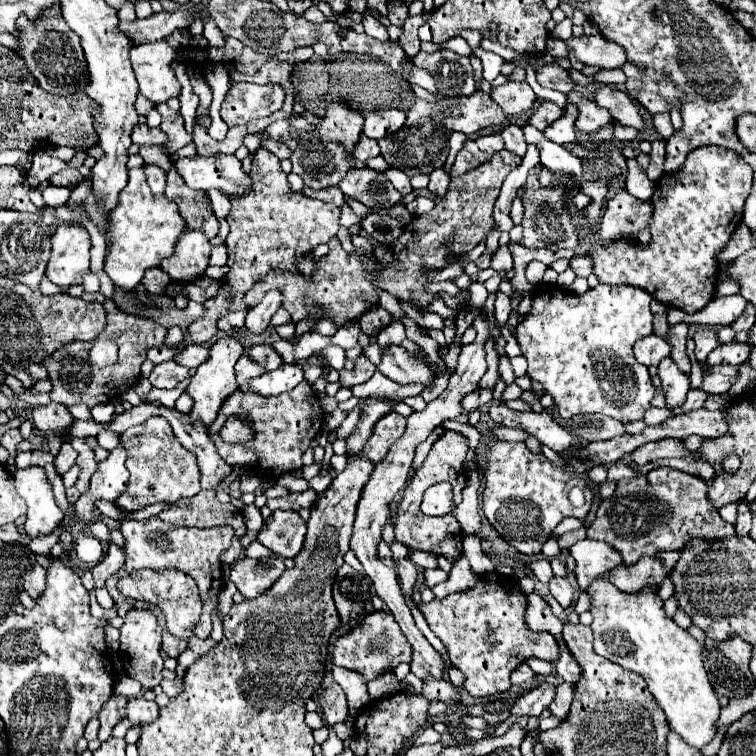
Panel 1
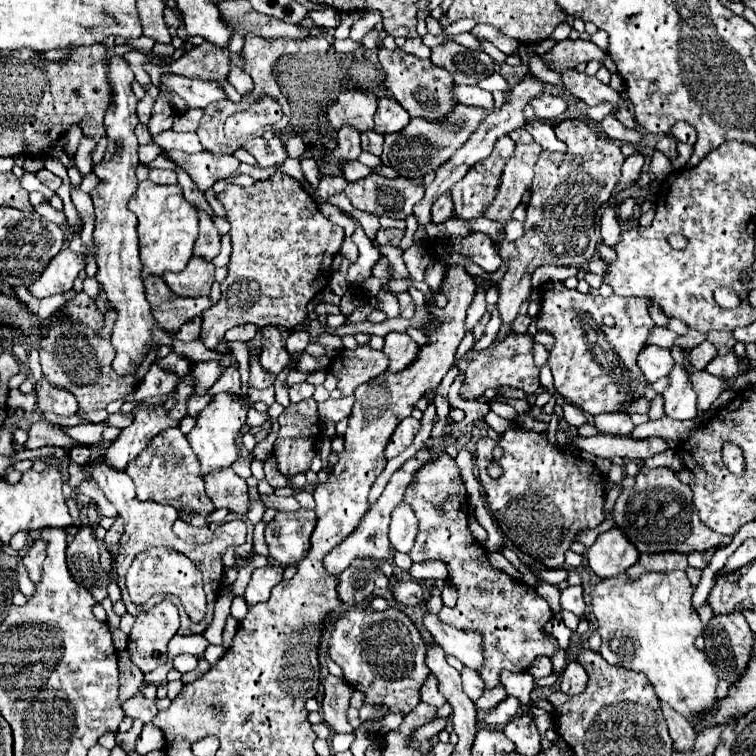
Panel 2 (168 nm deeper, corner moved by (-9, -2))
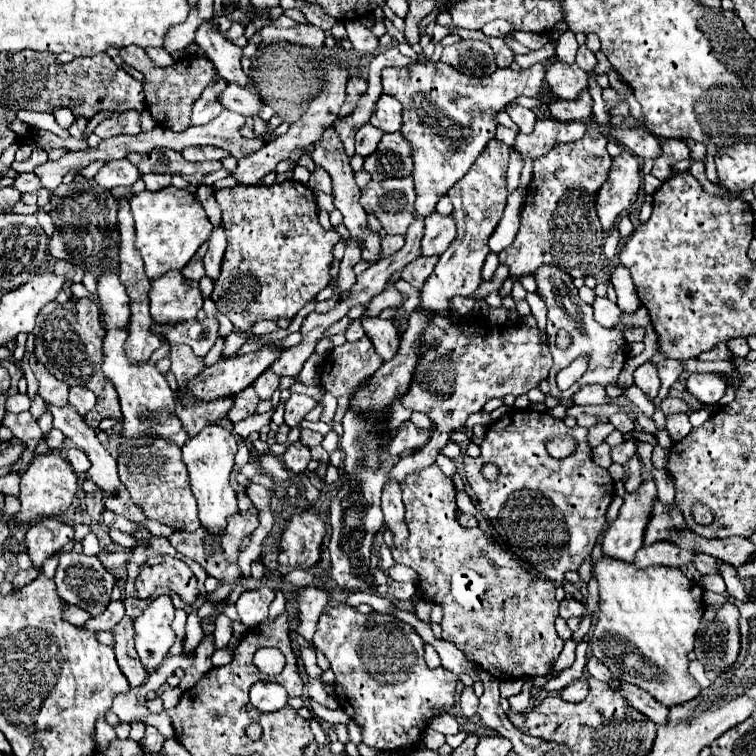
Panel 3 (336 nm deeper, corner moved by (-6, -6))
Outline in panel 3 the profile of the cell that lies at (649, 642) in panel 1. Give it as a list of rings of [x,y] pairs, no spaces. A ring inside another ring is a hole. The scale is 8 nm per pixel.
[[[602,558],[594,566],[594,576],[598,580],[600,608],[598,608],[598,622],[594,628],[594,636],[590,640],[592,654],[602,664],[606,664],[614,676],[644,688],[666,708],[694,700],[702,688],[688,672],[688,664],[690,664],[688,652],[694,648],[700,618],[704,614],[702,586],[690,582],[680,568],[650,566],[638,570],[634,568],[634,564],[622,564],[620,560],[606,560],[606,558]]]

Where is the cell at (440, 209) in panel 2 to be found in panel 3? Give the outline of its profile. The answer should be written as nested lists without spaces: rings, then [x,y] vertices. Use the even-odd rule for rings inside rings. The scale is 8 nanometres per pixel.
[[[430,214],[426,218],[426,232],[422,238],[422,254],[424,256],[432,256],[432,254],[442,254],[448,244],[454,240],[456,236],[456,222],[452,218],[452,214],[444,216],[444,214]]]

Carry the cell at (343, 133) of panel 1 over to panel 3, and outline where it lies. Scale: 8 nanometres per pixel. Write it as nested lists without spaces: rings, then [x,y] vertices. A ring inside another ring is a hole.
[[[350,78],[350,80],[348,80],[346,102],[344,102],[342,108],[340,108],[340,116],[352,114],[352,110],[354,110],[356,104],[358,104],[358,98],[366,92],[366,88],[368,88],[368,84],[366,84],[366,80],[362,80],[362,78]]]

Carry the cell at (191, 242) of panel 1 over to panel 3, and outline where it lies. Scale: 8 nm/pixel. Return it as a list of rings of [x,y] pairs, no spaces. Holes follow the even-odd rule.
[[[168,272],[158,280],[152,280],[150,288],[150,312],[158,324],[180,322],[196,318],[204,298],[200,288],[182,276],[182,272]]]

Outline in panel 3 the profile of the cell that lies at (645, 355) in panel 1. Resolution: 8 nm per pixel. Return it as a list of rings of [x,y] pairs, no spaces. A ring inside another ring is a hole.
[[[646,362],[642,366],[638,366],[634,370],[634,384],[646,392],[646,396],[650,400],[654,400],[654,396],[660,390],[660,378],[658,378],[658,370],[652,362]]]

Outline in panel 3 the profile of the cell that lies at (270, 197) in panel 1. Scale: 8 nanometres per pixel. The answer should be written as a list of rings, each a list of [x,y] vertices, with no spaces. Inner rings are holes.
[[[288,180],[260,188],[220,188],[214,198],[222,210],[222,222],[228,232],[228,248],[222,260],[222,272],[214,284],[212,298],[218,306],[222,306],[220,310],[230,316],[234,328],[244,334],[248,334],[258,320],[294,320],[302,306],[314,300],[316,294],[330,284],[330,264],[334,260],[332,250],[334,244],[342,238],[338,232],[328,232],[320,226],[314,192],[296,180]]]

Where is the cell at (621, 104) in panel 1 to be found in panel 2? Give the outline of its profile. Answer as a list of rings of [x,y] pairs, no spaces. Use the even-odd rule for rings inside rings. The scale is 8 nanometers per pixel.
[[[567,70],[561,76],[563,86],[579,100],[583,100],[587,106],[597,106],[601,102],[611,102],[617,110],[627,108],[627,102],[619,92],[615,92],[611,86],[601,84],[595,76],[581,74],[577,70]]]

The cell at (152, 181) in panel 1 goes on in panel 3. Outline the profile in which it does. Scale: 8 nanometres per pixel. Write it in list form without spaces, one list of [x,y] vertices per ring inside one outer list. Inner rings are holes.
[[[146,174],[146,176],[142,176],[142,180],[146,182],[146,188],[152,190],[152,192],[170,186],[170,176],[168,174]]]

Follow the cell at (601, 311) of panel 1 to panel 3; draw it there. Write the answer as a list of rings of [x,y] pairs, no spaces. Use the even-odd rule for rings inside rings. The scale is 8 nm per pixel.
[[[538,268],[538,272],[534,274],[536,282],[538,282],[538,296],[546,302],[548,306],[548,324],[546,324],[546,332],[550,338],[550,352],[554,356],[554,366],[550,368],[550,376],[548,376],[548,384],[550,384],[550,394],[554,398],[558,398],[560,402],[570,402],[572,396],[586,384],[600,384],[600,386],[618,386],[618,376],[622,372],[624,360],[626,360],[626,330],[628,328],[642,328],[650,324],[650,316],[648,310],[644,306],[640,306],[634,314],[624,312],[620,316],[620,320],[616,322],[616,326],[612,328],[604,328],[600,326],[594,316],[592,316],[592,306],[586,304],[584,300],[580,300],[576,286],[572,286],[572,278],[558,270],[558,268]],[[558,330],[566,330],[570,334],[570,346],[566,350],[560,350],[556,346],[556,334]],[[586,354],[588,356],[588,370],[584,372],[584,376],[572,384],[566,392],[558,390],[556,386],[556,372],[566,368],[572,360],[576,360],[578,356]]]

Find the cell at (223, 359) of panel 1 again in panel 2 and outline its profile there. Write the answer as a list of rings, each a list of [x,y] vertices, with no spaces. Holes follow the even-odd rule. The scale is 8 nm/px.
[[[217,394],[215,400],[201,412],[201,416],[197,418],[195,428],[187,434],[187,440],[193,448],[193,452],[197,454],[199,462],[201,462],[201,476],[207,476],[213,470],[219,468],[229,468],[237,458],[239,458],[239,446],[235,442],[235,438],[241,432],[241,426],[245,424],[245,416],[247,416],[247,406],[249,400],[245,398],[245,404],[241,402],[239,394]]]

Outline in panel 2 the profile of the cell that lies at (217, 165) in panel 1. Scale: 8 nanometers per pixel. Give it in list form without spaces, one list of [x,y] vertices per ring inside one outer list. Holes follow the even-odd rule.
[[[167,152],[167,158],[171,158],[175,164],[179,164],[195,180],[195,184],[203,192],[207,188],[211,188],[217,180],[227,178],[239,166],[239,160],[235,156],[231,156],[231,154]]]

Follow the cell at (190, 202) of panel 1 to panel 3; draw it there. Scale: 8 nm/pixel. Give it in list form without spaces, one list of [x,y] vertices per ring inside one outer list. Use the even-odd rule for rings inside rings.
[[[202,244],[202,246],[198,248],[198,252],[192,256],[190,264],[186,264],[186,268],[182,268],[182,274],[184,274],[188,280],[200,280],[200,278],[206,274],[204,264],[202,264],[202,258],[204,258],[206,250],[208,250],[208,244]]]

